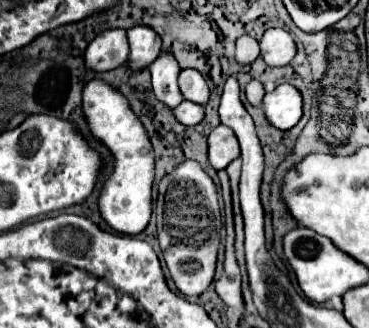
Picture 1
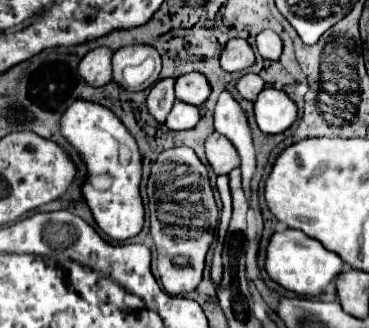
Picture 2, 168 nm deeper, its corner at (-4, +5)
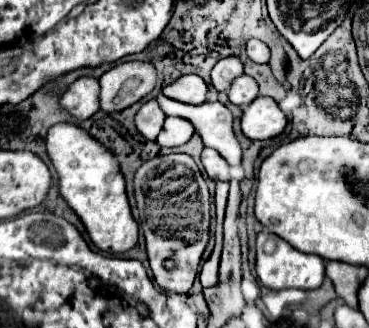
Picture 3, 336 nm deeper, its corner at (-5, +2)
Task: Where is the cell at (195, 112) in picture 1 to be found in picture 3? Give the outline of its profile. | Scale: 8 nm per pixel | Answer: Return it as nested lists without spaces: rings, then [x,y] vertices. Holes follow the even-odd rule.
[[[168,117],[164,121],[160,135],[156,137],[156,143],[160,147],[178,147],[178,145],[184,145],[192,135],[194,135],[194,129],[186,119]]]

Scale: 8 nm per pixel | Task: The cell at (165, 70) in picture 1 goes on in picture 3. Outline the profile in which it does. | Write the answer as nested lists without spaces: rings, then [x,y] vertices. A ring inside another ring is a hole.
[[[150,99],[136,113],[134,125],[136,125],[138,133],[142,133],[142,137],[146,137],[148,141],[154,141],[158,137],[160,129],[162,129],[164,119],[166,117],[164,117],[162,109],[158,109],[158,101],[156,99]]]

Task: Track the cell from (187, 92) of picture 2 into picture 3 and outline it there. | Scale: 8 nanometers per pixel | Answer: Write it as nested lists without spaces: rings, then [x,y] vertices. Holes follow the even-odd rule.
[[[182,75],[174,83],[166,85],[162,93],[174,101],[180,103],[190,103],[190,105],[200,105],[206,101],[206,91],[208,85],[200,75]]]

